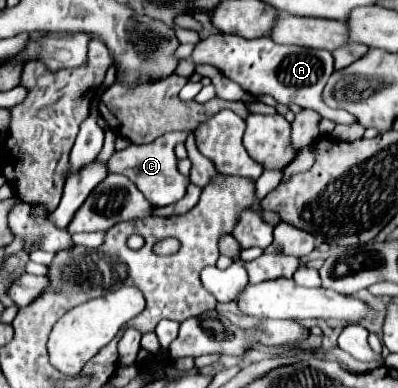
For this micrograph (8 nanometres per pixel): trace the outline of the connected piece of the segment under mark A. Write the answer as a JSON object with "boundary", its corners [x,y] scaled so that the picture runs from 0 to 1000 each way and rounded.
{"boundary":[[[533,88],[492,113],[482,155],[487,165],[528,165],[548,175],[563,196],[603,216],[628,242],[678,242],[698,258],[698,268],[749,268],[759,278],[799,284],[814,304],[829,304],[849,320],[899,314],[884,294],[864,284],[834,284],[809,263],[809,232],[819,222],[819,206],[839,186],[834,139],[819,129],[789,129],[764,119],[698,119],[668,93],[618,103],[583,88]]]}

